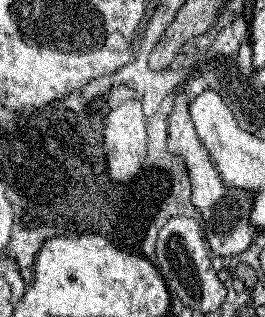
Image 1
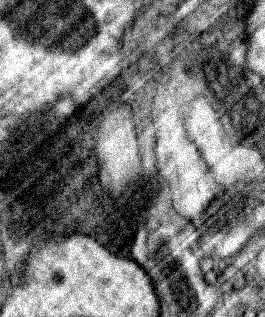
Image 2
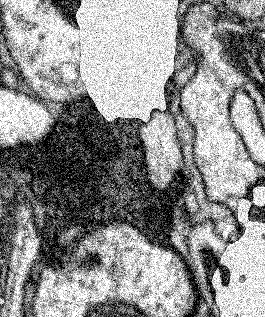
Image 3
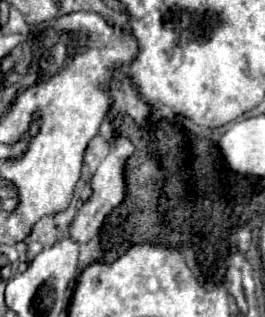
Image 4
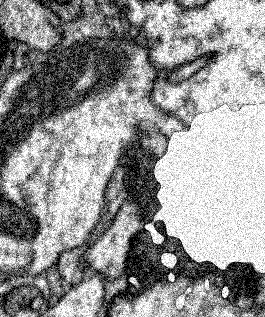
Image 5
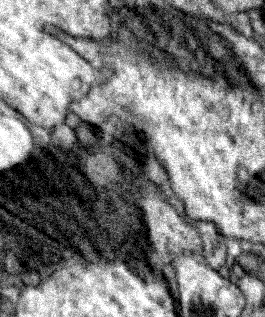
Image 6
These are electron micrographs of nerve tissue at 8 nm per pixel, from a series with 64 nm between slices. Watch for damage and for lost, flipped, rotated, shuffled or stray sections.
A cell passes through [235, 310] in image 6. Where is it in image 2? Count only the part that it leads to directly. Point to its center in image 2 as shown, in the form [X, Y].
[177, 274]

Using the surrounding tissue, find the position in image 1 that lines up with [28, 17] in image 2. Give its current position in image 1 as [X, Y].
[36, 16]

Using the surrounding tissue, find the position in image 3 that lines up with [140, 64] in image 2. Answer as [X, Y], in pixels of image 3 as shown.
[181, 50]

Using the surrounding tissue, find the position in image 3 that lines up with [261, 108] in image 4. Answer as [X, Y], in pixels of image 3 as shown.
[20, 84]

